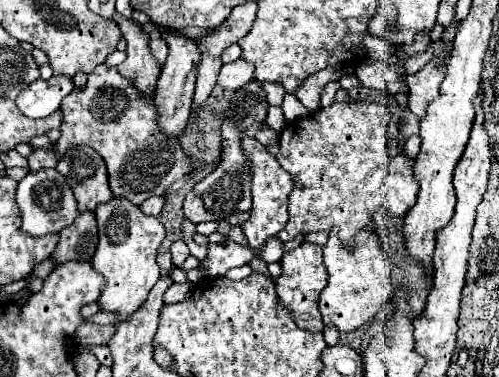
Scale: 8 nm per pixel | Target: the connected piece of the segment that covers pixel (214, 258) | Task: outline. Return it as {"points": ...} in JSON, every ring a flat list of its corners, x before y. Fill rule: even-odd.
{"points":[[225,239,223,243,209,245,209,257,201,265,209,271,211,277,221,277,227,273,227,269,249,263,251,257,253,257,253,251,249,247,243,247,231,239]]}

